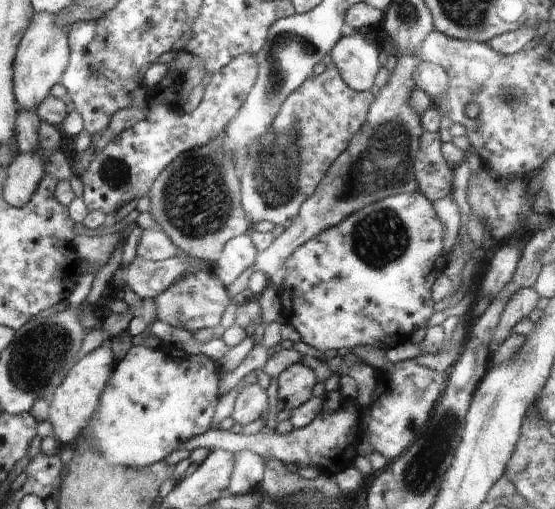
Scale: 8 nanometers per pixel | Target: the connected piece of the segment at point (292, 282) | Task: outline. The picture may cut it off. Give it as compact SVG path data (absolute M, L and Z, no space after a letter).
M419 190L387 196L382 200L373 202L370 206L361 208L358 212L345 218L340 224L324 230L316 238L308 240L308 242L305 242L290 254L290 258L286 260L286 278L284 278L282 288L278 291L279 312L282 314L281 321L291 323L296 328L296 332L300 334L302 342L320 350L322 353L332 349L352 349L360 345L365 347L372 346L372 348L377 347L384 352L394 346L398 346L398 344L410 341L412 332L417 328L426 327L430 317L439 308L434 302L434 298L432 298L431 288L438 276L444 274L446 265L450 260L450 252L444 250L444 236L446 236L446 228L444 228L443 220L438 218L433 204Z

